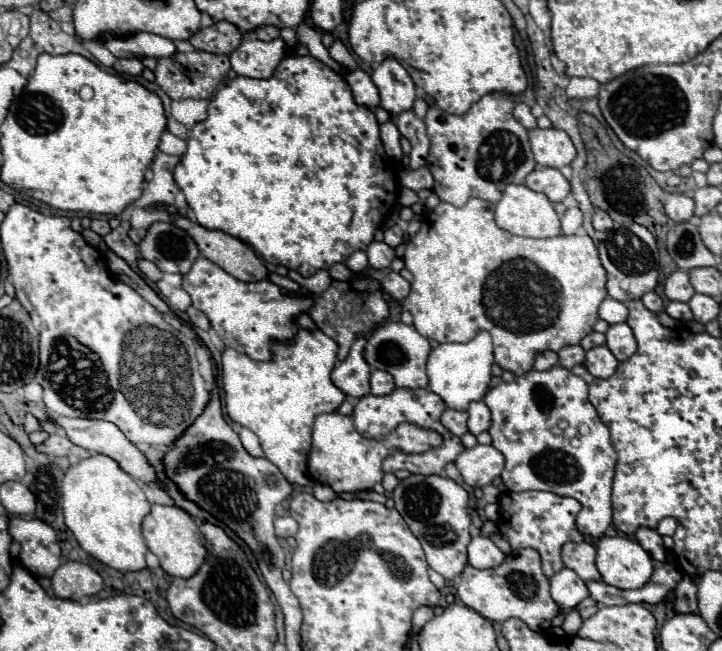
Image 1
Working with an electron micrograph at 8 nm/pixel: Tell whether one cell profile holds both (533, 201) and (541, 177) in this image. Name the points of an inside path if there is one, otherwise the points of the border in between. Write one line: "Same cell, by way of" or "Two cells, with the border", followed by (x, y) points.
Two cells, with the border (525, 183), (530, 190), (545, 194), (548, 200), (555, 205)

